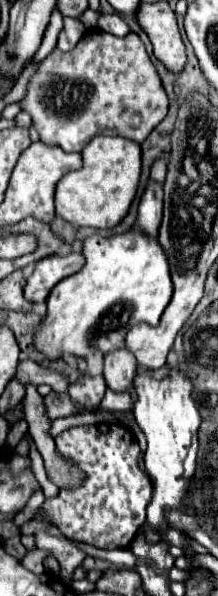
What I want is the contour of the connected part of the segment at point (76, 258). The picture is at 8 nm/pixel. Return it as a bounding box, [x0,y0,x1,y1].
[24,253,86,303]

